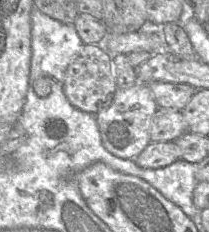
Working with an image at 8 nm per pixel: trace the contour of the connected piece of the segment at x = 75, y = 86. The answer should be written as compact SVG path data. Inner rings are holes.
M84 44L68 65L63 84L63 92L68 101L77 109L96 115L112 102L117 90L113 72L113 59L101 45Z

